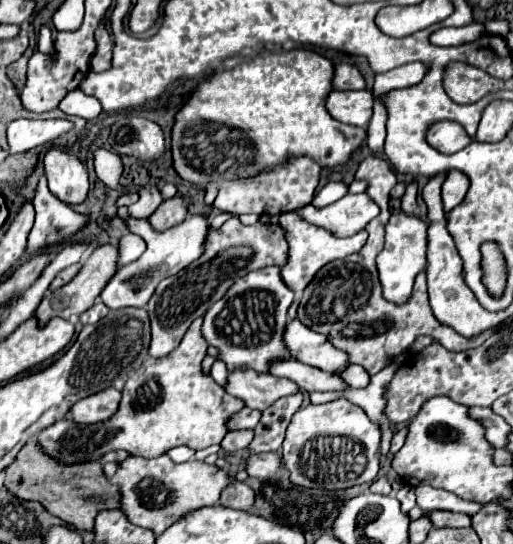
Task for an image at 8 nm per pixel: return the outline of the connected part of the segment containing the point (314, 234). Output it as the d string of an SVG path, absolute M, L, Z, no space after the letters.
M284 213L278 223L286 229L286 239L288 239L288 245L290 245L288 263L286 263L286 267L282 267L282 279L286 279L286 285L298 295L306 289L306 285L314 279L314 275L324 265L328 265L330 261L336 261L336 259L344 259L352 253L358 253L366 245L366 237L368 237L366 231L360 231L358 235L354 235L350 239L332 237L326 229L304 221L298 213Z

